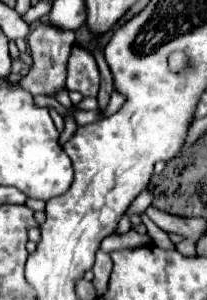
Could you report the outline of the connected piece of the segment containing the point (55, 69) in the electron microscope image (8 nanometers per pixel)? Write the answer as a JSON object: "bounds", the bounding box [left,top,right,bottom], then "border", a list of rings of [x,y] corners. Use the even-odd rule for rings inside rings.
{"bounds":[19,24,75,96],"border":[[[49,24],[35,26],[31,34],[27,36],[27,44],[33,56],[33,68],[29,74],[19,82],[23,88],[27,88],[33,96],[55,96],[57,92],[65,90],[65,76],[67,76],[67,58],[71,54],[71,48],[75,44],[75,34],[73,32],[63,32],[57,30]]]}

